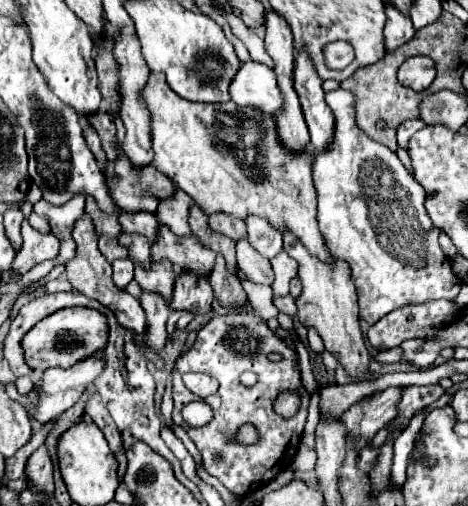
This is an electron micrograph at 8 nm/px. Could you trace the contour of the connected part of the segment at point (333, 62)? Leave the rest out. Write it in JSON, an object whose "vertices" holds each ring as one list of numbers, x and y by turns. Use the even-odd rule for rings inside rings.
{"vertices":[[345,41,329,43,323,53,327,67,334,70,342,70,354,60,354,50]]}

